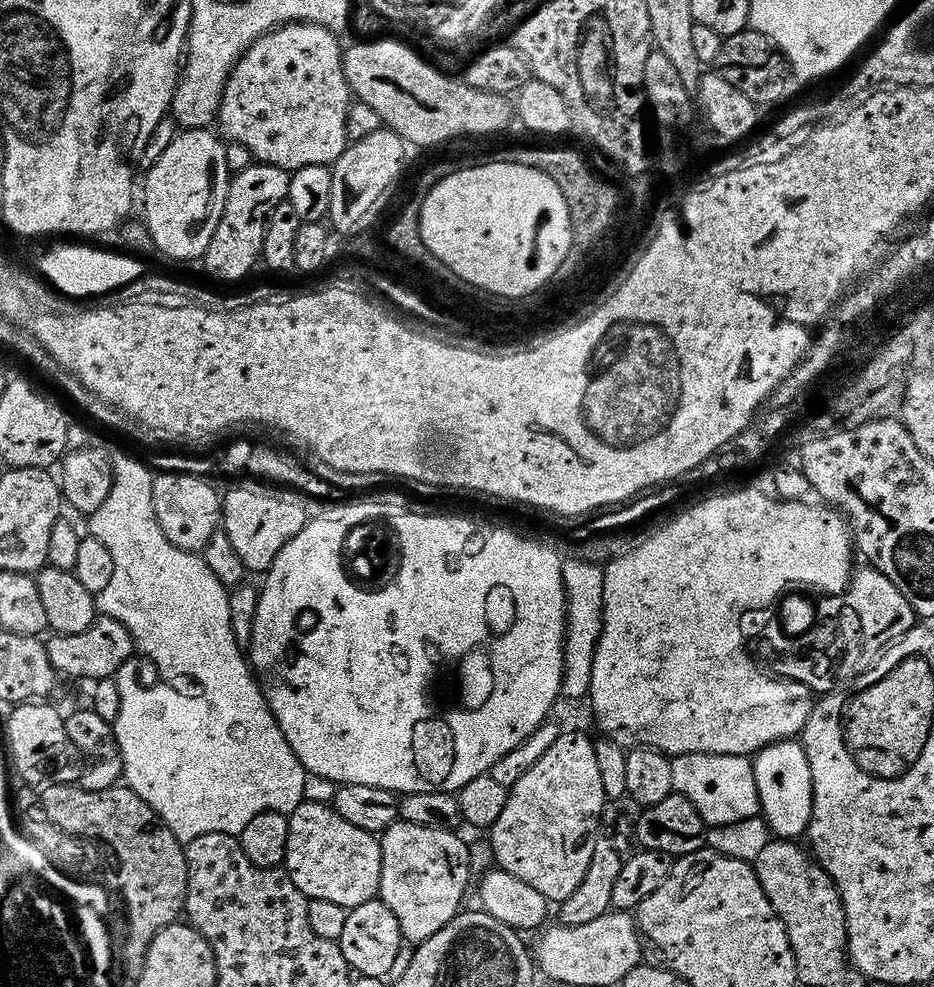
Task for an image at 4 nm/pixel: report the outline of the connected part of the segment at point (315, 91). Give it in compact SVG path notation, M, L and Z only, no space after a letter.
M288 24L263 36L240 59L240 63L232 71L232 76L228 80L228 85L224 91L224 101L220 107L220 119L218 121L218 128L222 133L223 139L245 147L252 155L253 161L261 164L269 164L289 174L298 172L304 167L331 166L335 164L338 158L342 158L342 154L348 149L350 143L348 139L348 113L354 104L354 97L351 88L348 87L348 79L344 73L344 52L336 40L339 40L337 33L330 32L325 28L317 26L317 24Z

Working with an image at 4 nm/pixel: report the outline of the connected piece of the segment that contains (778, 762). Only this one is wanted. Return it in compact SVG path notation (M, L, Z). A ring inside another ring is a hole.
M795 739L781 740L762 749L754 763L762 819L773 837L793 842L799 841L799 836L807 837L814 814L814 774L803 743Z

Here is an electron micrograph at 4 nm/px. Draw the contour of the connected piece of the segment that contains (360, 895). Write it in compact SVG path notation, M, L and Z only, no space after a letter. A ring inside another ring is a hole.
M305 802L288 816L288 841L283 867L288 877L298 886L298 890L309 900L334 902L334 906L342 906L349 910L362 906L366 902L377 899L382 882L382 850L380 840L373 833L358 830L358 826L350 826L346 818L336 813L335 807L324 804Z

